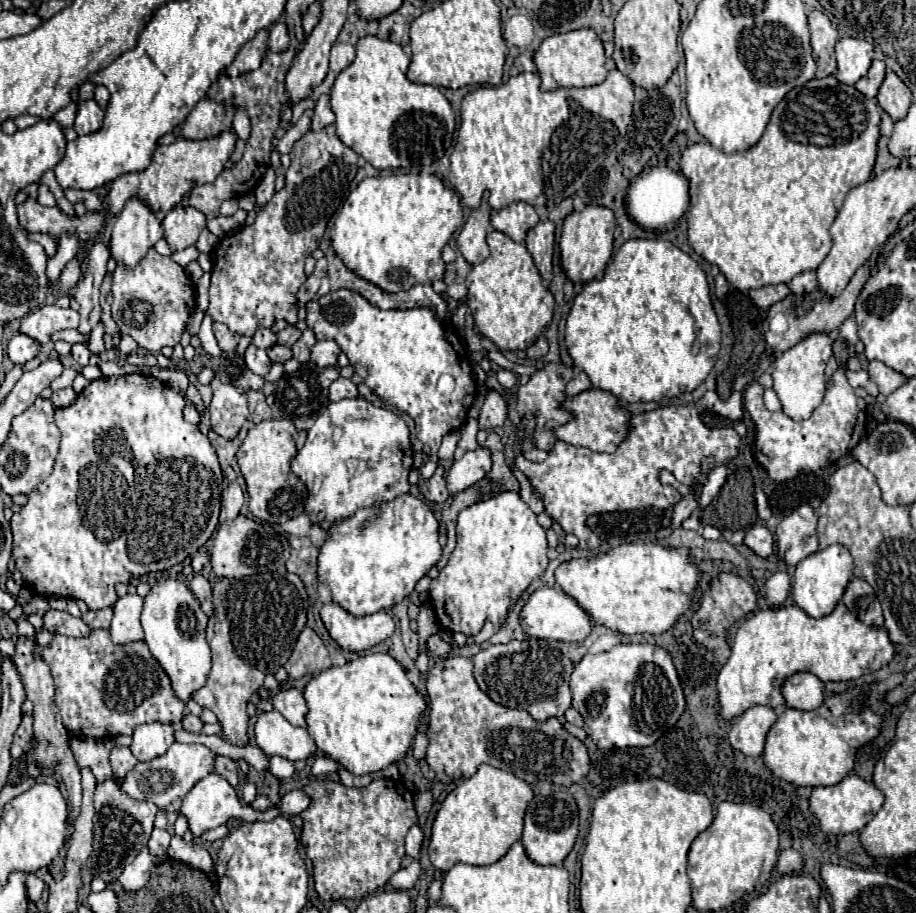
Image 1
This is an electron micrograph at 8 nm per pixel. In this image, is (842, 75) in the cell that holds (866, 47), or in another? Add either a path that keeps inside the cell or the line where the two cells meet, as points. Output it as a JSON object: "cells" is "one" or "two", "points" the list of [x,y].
{"cells":"one","points":[[850,74]]}

